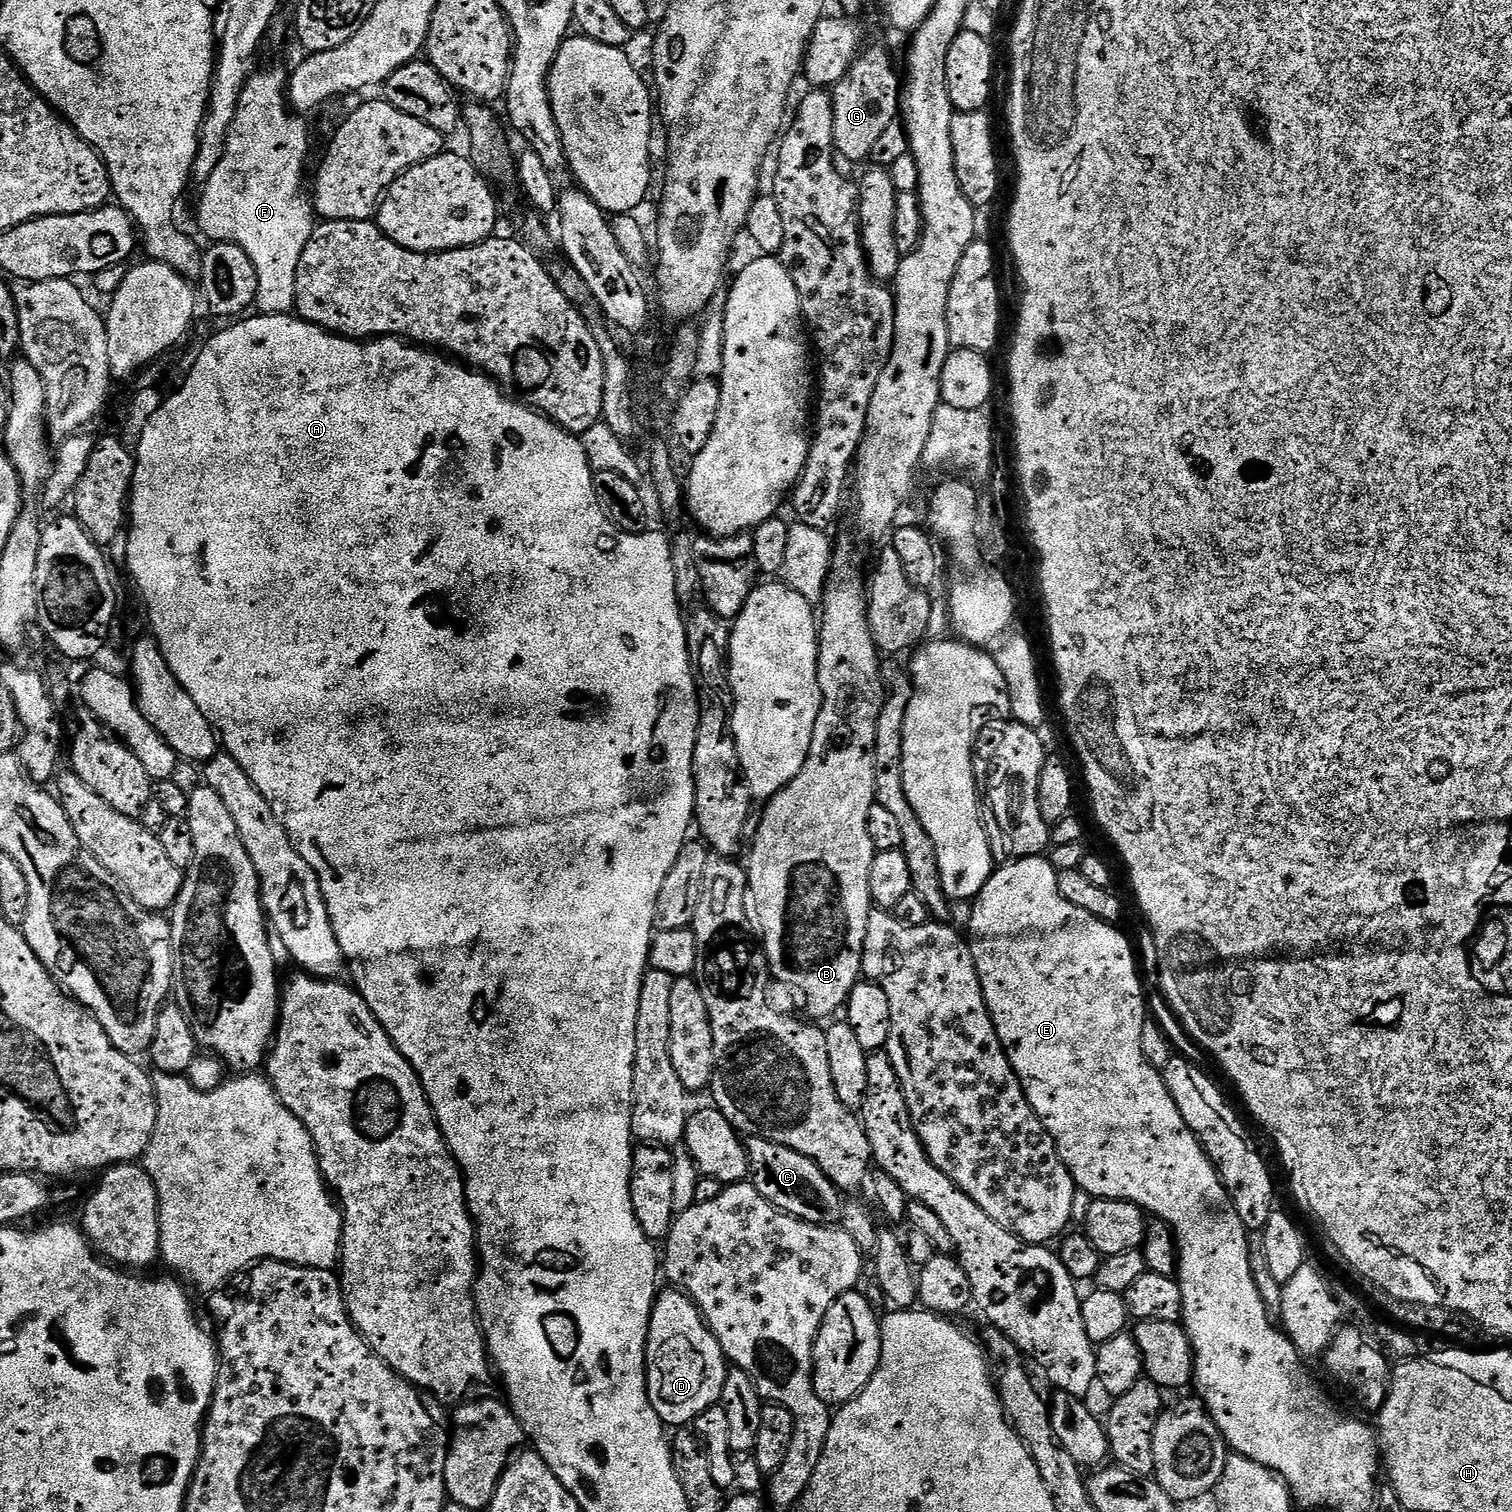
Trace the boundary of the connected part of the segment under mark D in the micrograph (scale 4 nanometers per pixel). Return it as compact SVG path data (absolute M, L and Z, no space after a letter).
M675 1286L667 1290L657 1295L648 1323L648 1341L644 1347L648 1397L650 1406L654 1406L665 1425L688 1426L705 1410L721 1403L730 1365L696 1303Z

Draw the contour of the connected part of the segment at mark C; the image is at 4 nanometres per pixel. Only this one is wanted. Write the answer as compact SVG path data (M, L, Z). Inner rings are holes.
M761 1136L747 1137L746 1147L750 1182L778 1211L816 1225L834 1226L843 1219L839 1189L813 1160Z

